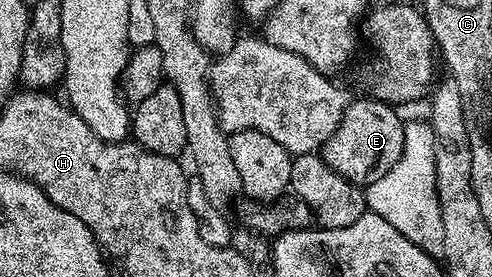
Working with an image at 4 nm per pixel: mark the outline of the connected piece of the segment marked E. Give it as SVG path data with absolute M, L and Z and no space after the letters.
M365 97L347 102L346 112L336 125L336 133L328 137L328 141L320 149L322 160L340 177L365 185L372 181L380 181L396 161L404 153L404 119L397 115L391 104L380 99Z

